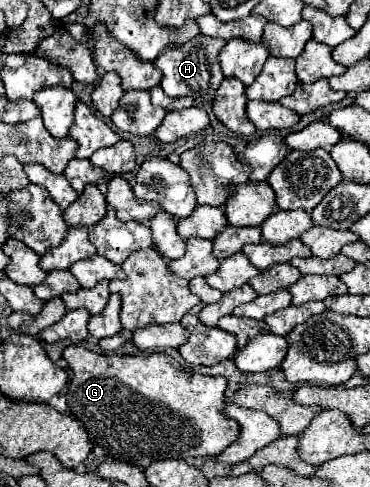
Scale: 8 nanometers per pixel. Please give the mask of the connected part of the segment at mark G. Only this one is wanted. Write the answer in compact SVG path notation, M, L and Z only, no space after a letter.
M69 345L63 351L63 359L69 363L73 375L65 395L69 413L83 421L91 441L103 447L113 459L149 467L155 459L215 457L239 437L239 423L223 413L223 391L227 389L225 377L209 377L201 373L191 375L175 367L165 353L99 355L81 345Z

